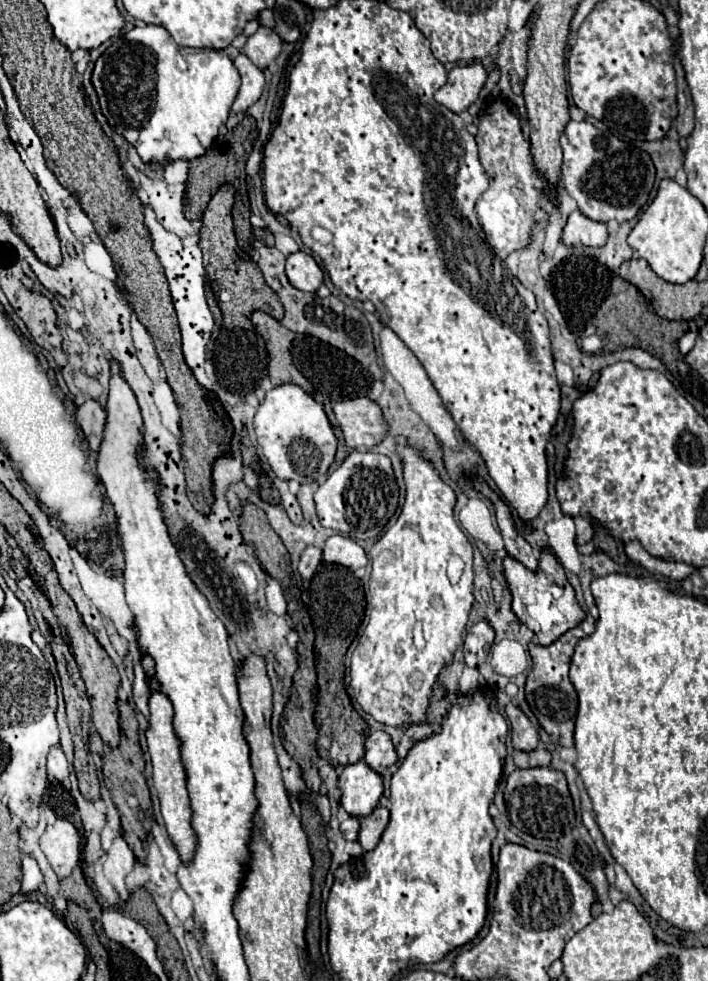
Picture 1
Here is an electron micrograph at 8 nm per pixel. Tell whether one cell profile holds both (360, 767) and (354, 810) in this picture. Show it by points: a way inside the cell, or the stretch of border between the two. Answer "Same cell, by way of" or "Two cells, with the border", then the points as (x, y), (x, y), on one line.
Same cell, by way of (351, 779), (351, 808)

